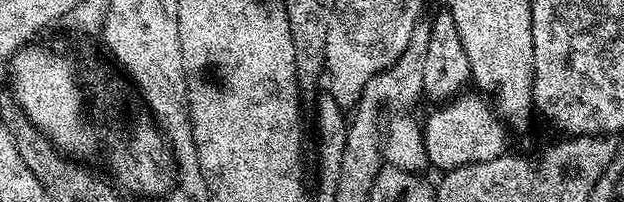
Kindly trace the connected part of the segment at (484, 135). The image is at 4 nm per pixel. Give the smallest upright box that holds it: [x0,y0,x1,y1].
[422,94,508,173]

